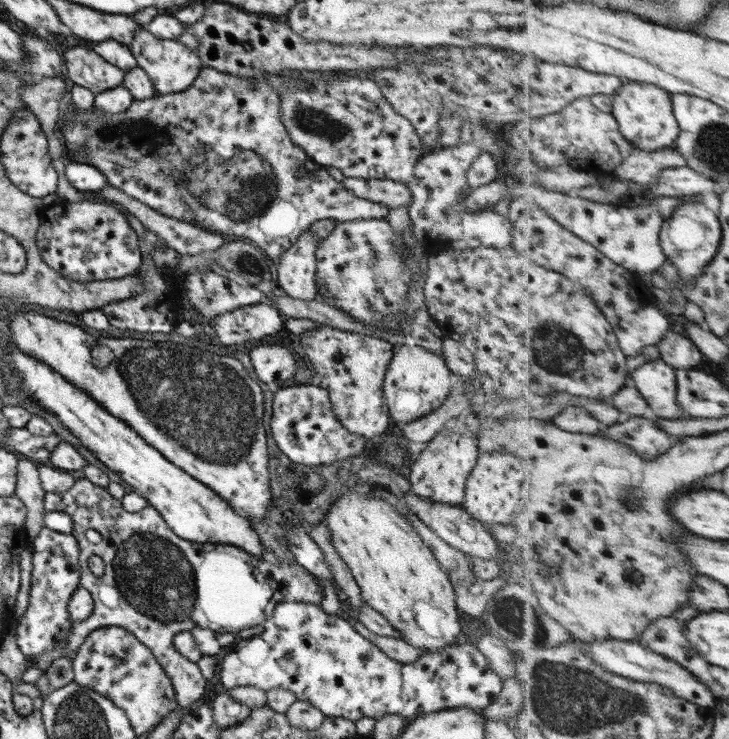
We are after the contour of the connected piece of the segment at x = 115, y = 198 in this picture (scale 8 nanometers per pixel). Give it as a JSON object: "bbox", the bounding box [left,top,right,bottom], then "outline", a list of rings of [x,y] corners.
{"bbox":[94,184,229,255],"outline":[[[105,184],[103,188],[94,194],[99,199],[104,199],[107,201],[112,201],[115,204],[120,204],[122,208],[133,215],[139,222],[144,226],[145,229],[154,232],[159,238],[162,238],[162,241],[166,246],[175,250],[179,255],[189,254],[194,255],[197,253],[206,252],[209,253],[212,250],[215,250],[217,247],[220,247],[228,240],[229,237],[219,235],[218,233],[210,233],[195,224],[186,223],[182,220],[177,220],[176,218],[169,218],[165,215],[158,214],[155,210],[145,207],[141,202],[127,196],[124,192],[121,192],[118,188],[111,186],[110,184]]]}

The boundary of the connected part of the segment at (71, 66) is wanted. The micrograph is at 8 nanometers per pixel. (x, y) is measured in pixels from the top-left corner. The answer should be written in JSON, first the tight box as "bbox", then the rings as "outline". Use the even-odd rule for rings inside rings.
{"bbox":[62,46,125,94],"outline":[[[75,46],[65,50],[62,56],[63,63],[65,64],[65,70],[67,70],[65,76],[67,76],[67,79],[69,79],[71,84],[76,84],[77,86],[86,88],[93,94],[115,88],[122,84],[125,72],[119,70],[119,68],[116,68],[115,66],[112,66],[109,62],[105,62],[101,56],[91,49]]]}

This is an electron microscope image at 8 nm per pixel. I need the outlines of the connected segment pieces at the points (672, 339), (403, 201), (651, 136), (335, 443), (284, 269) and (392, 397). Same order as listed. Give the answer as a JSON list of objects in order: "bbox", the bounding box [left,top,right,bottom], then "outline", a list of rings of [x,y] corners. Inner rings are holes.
[{"bbox":[657,331,706,369],"outline":[[[671,331],[657,344],[661,359],[678,369],[698,368],[701,362],[706,361],[699,347],[689,338]]]},{"bbox":[342,177,411,209],"outline":[[[345,177],[342,185],[356,197],[381,204],[388,209],[407,207],[411,193],[406,184],[387,179],[354,179]]]},{"bbox":[612,80,682,152],"outline":[[[625,80],[622,88],[614,95],[612,114],[618,120],[623,136],[649,152],[674,146],[682,131],[674,113],[672,93],[659,88],[657,84]]]},{"bbox":[269,383,367,466],"outline":[[[315,383],[275,387],[269,428],[277,449],[292,463],[315,466],[335,463],[340,466],[349,458],[362,463],[367,439],[351,435],[339,424],[339,418],[331,410],[327,391]]]},{"bbox":[273,231,317,300],"outline":[[[304,231],[297,240],[282,252],[273,270],[273,277],[287,296],[311,300],[316,296],[314,274],[317,242],[310,232]]]},{"bbox":[382,344,451,426],"outline":[[[415,344],[398,345],[393,348],[382,382],[385,406],[392,424],[401,426],[419,420],[441,407],[450,393],[451,383],[451,372],[442,357]]]}]

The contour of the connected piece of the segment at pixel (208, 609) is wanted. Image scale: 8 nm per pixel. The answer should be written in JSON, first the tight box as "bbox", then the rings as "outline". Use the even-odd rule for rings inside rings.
{"bbox":[26,480,323,707],"outline":[[[77,480],[71,488],[61,493],[45,492],[43,497],[43,514],[47,512],[65,513],[72,522],[72,536],[79,547],[78,563],[80,568],[78,586],[88,590],[92,598],[91,614],[82,621],[73,621],[67,638],[60,647],[42,652],[36,657],[26,657],[27,667],[38,668],[43,672],[55,660],[66,656],[68,652],[77,652],[83,639],[101,627],[121,627],[130,632],[141,644],[144,644],[161,665],[163,672],[170,678],[177,707],[191,707],[191,704],[203,694],[206,680],[201,677],[196,663],[180,658],[172,646],[172,638],[178,632],[190,631],[192,628],[206,628],[219,633],[234,633],[261,625],[271,616],[277,601],[305,600],[319,605],[323,592],[313,582],[314,576],[295,563],[283,564],[264,549],[264,556],[257,559],[241,548],[229,544],[199,544],[182,540],[168,528],[159,513],[151,506],[143,507],[139,512],[127,512],[120,500],[113,498],[105,488],[92,484],[89,480]],[[85,530],[95,530],[101,537],[99,544],[91,544],[85,538]],[[98,556],[103,561],[103,573],[95,576],[87,567],[87,560]],[[271,580],[279,584],[279,592],[271,590]]]}

